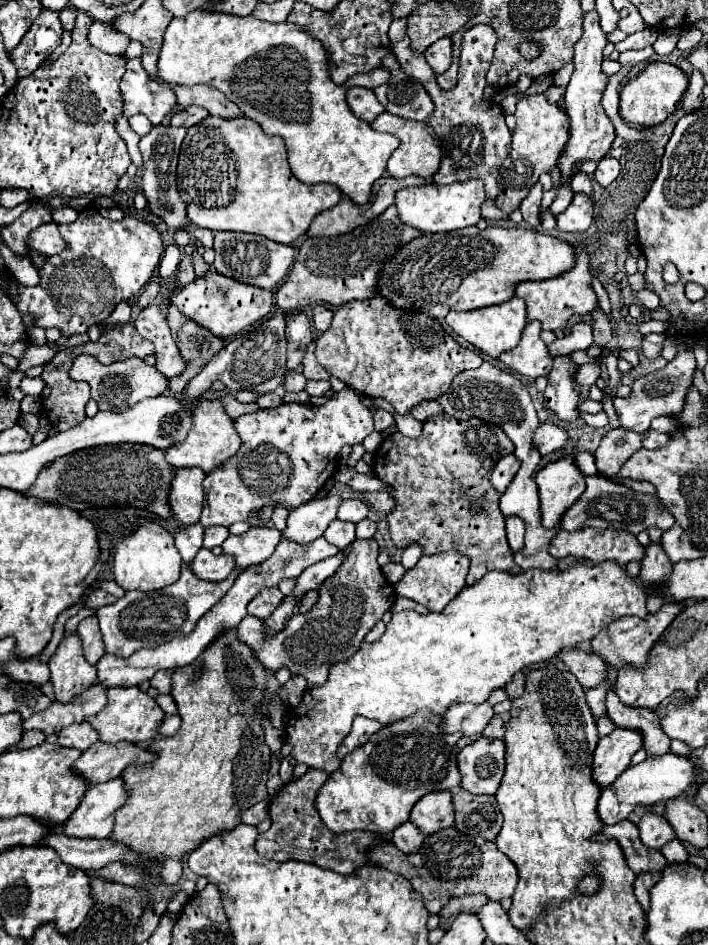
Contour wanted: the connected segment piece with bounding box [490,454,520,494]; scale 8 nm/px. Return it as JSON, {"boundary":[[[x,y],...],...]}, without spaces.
{"boundary":[[[508,454],[508,456],[504,456],[504,458],[498,460],[496,468],[492,470],[490,480],[492,480],[494,488],[496,488],[500,494],[508,488],[508,484],[510,484],[512,478],[516,476],[518,468],[520,468],[520,460],[518,460],[514,454]]]}

